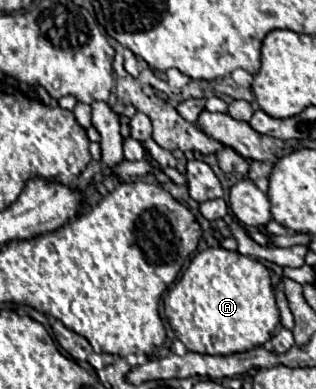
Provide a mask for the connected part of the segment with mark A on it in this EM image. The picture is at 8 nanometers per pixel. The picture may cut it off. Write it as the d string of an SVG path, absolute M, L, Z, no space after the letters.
M210 247L198 253L164 297L164 315L188 351L234 355L264 345L282 329L268 269L252 257Z

